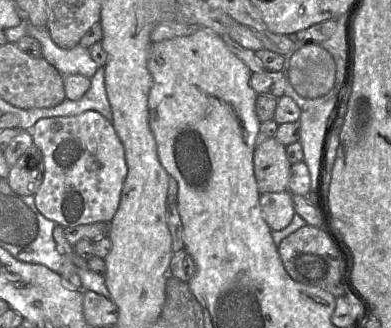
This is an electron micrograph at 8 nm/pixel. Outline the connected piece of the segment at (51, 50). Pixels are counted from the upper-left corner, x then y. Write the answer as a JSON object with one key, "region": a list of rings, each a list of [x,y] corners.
{"region":[[[28,22],[27,35],[36,38],[42,46],[42,57],[62,75],[81,74],[91,78],[99,66],[92,59],[89,48],[79,44],[63,49],[51,39],[46,27],[36,27]]]}

